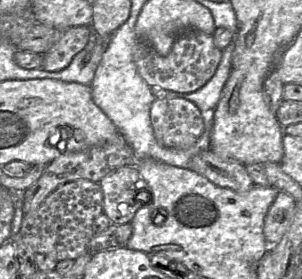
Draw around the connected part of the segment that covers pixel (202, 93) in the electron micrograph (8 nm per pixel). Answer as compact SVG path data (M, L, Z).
M234 40L222 52L220 64L214 76L195 92L183 93L183 98L193 102L202 112L213 111L231 72Z

